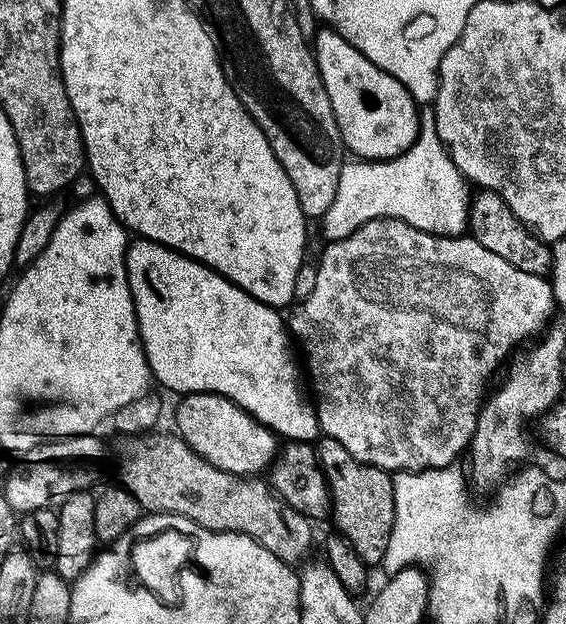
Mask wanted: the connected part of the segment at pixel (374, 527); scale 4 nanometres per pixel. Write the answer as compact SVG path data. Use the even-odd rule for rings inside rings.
M322 439L316 448L330 488L332 522L338 528L335 530L356 547L356 555L360 555L368 567L381 566L388 555L388 543L392 543L396 523L394 477L374 465L360 463L352 451L345 449L344 443Z

